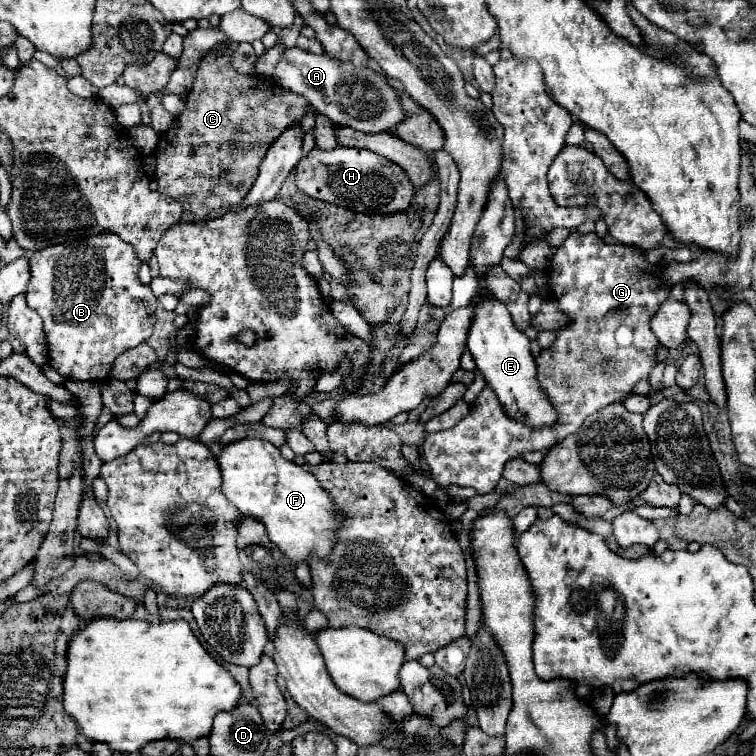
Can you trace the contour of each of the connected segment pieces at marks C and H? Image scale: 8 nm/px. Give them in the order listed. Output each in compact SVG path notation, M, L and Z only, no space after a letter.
M205 57L201 61L193 89L187 95L187 109L173 121L171 129L159 137L159 145L155 149L155 179L159 181L159 191L181 201L183 209L195 213L199 219L223 205L239 205L255 183L257 169L267 149L283 133L283 129L289 129L293 123L299 123L309 109L307 101L277 85L273 85L273 89L259 91L259 79L241 77L227 61L227 57L221 57L221 61L207 61Z
M337 147L333 151L313 149L305 159L299 161L295 175L297 185L303 193L369 215L407 211L415 197L415 187L413 185L409 187L407 173L393 161L367 149L353 149L353 147Z

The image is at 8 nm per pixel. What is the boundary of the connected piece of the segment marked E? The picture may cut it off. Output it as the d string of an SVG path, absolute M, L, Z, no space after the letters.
M467 267L467 271L461 277L455 277L453 301L445 311L451 313L471 303L475 307L475 315L467 335L467 349L473 355L477 369L485 377L487 385L491 385L491 389L495 391L505 413L511 415L515 421L529 421L533 429L541 429L545 425L553 427L557 423L557 413L551 399L547 397L547 391L543 391L543 387L537 383L535 359L529 351L527 335L515 329L511 315L503 303L499 303L489 293L479 295L479 279L473 273L473 269Z

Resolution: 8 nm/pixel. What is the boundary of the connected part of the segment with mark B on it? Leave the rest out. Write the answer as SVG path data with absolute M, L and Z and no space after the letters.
M113 233L91 235L81 243L85 245L51 245L35 251L29 259L31 281L27 285L25 299L27 305L31 305L31 309L35 309L43 319L51 369L55 369L65 379L105 383L109 379L113 361L121 353L151 337L155 325L153 313L157 311L159 301L153 291L139 281L137 273L141 261L131 245L119 241L119 237Z

